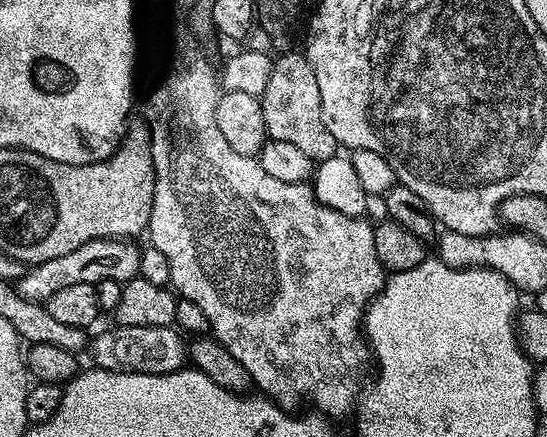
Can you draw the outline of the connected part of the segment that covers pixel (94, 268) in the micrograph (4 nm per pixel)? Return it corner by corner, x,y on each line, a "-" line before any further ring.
124,238
86,242
78,246
78,250
70,254
62,254
62,258
50,258
50,262
29,267
22,279
18,281
18,291
27,300
46,302
50,294
55,294
65,286
95,284
97,280
117,280
123,286
128,281
137,279
140,271
141,249
135,248
132,244
135,243

